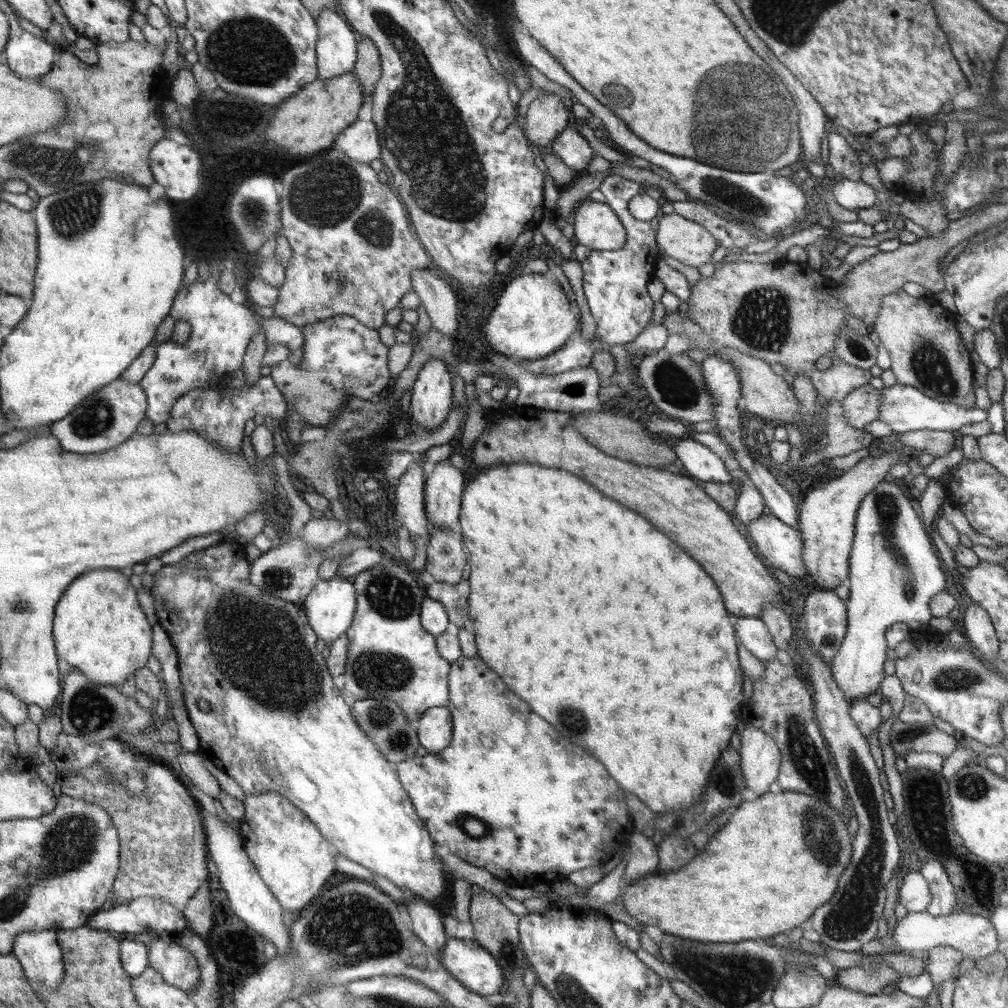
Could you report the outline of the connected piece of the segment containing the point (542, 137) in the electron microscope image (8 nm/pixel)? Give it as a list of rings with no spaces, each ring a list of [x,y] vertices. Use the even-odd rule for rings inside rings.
[[[546,91],[530,103],[525,120],[524,128],[530,142],[537,149],[548,150],[552,141],[570,124],[570,108],[558,94]]]

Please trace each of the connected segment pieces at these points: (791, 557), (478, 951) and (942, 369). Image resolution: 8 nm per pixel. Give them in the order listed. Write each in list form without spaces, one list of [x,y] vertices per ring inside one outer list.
[[[772,514],[759,516],[745,529],[770,567],[780,568],[792,579],[808,572],[804,561],[804,541],[798,529]]]
[[[448,939],[438,958],[446,971],[472,992],[492,996],[505,988],[505,971],[501,964],[474,939]]]
[[[901,289],[883,298],[882,312],[872,333],[889,352],[890,370],[897,382],[913,386],[930,398],[968,408],[976,404],[974,370],[969,350],[956,330],[956,316],[950,318],[938,302],[912,297]]]

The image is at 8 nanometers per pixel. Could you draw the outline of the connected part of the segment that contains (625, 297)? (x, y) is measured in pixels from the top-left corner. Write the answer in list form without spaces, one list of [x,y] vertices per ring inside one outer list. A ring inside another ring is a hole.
[[[608,175],[601,182],[599,190],[606,197],[605,204],[613,209],[625,226],[628,239],[624,248],[614,251],[592,250],[590,256],[581,262],[584,301],[586,301],[585,305],[589,306],[588,311],[593,316],[592,319],[596,322],[594,336],[590,342],[587,342],[588,338],[582,339],[554,351],[552,355],[546,355],[546,358],[518,362],[526,372],[536,375],[555,375],[588,366],[592,362],[594,352],[608,351],[614,344],[632,343],[652,320],[652,298],[646,292],[646,284],[652,280],[654,264],[659,262],[660,252],[650,222],[637,220],[629,212],[630,200],[640,195],[642,186],[638,181],[628,180],[623,176]]]

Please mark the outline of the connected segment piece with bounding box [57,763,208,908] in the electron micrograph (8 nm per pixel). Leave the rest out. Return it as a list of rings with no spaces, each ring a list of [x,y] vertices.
[[[149,763],[145,773],[146,790],[140,794],[130,792],[120,780],[114,780],[102,764],[92,764],[78,774],[59,776],[57,782],[62,793],[97,804],[113,818],[121,841],[121,868],[112,892],[116,904],[138,897],[156,897],[182,908],[208,876],[208,838],[204,838],[204,826],[200,824],[194,800],[172,770]]]

